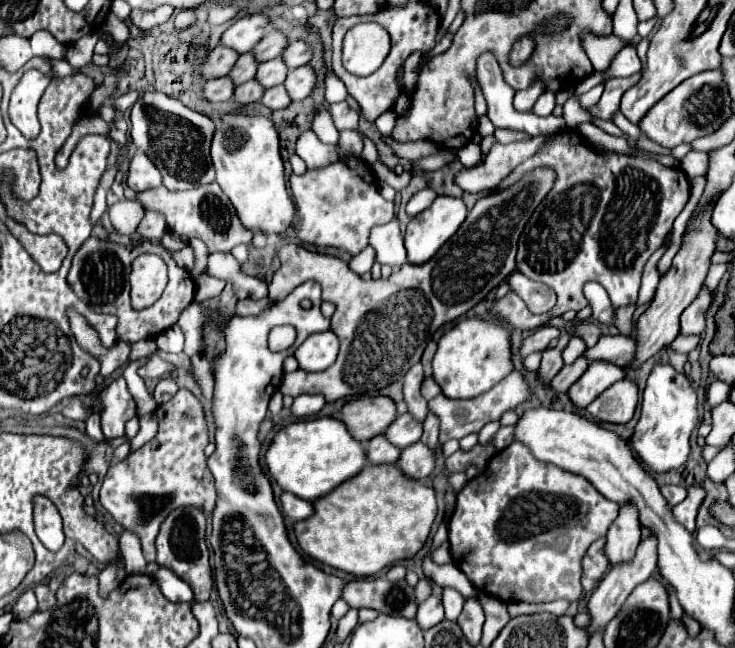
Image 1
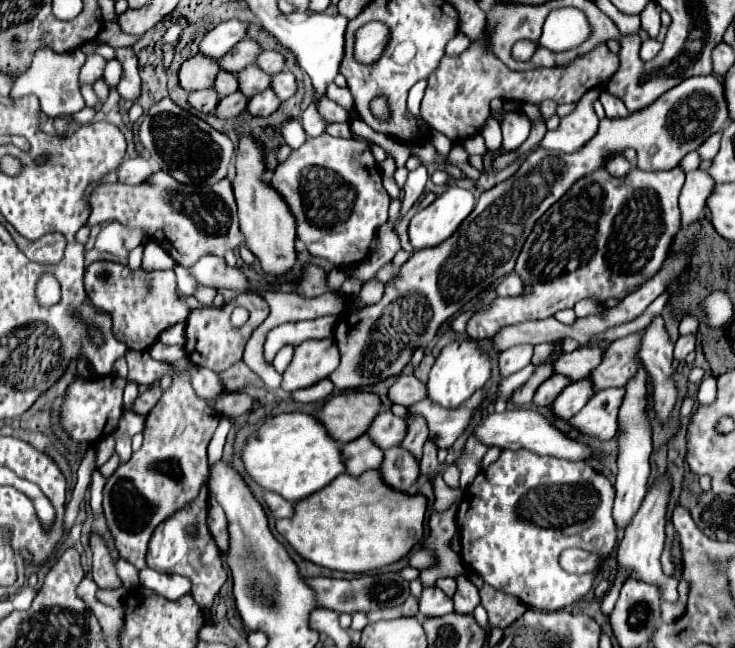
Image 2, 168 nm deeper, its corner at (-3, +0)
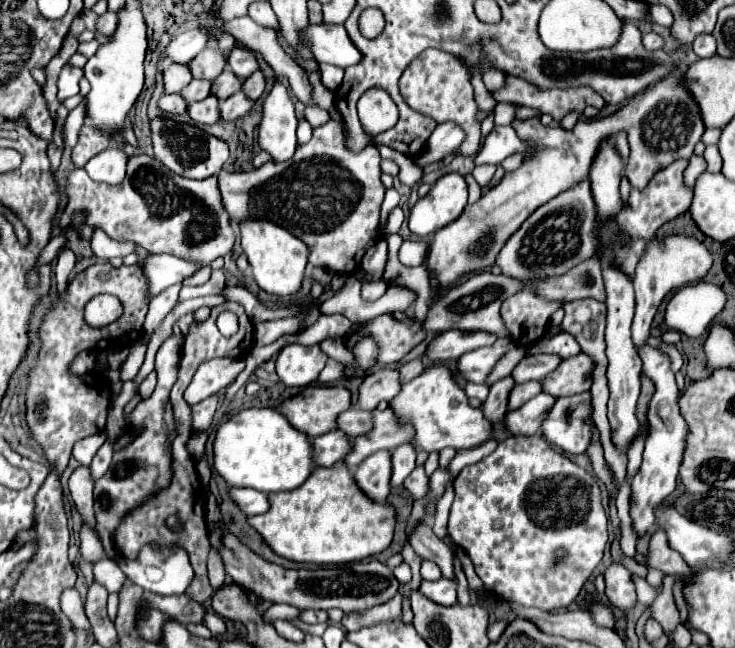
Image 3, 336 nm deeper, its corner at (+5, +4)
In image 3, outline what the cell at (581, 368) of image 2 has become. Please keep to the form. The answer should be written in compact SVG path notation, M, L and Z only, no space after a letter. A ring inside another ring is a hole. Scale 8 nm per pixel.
M526 355L510 373L516 385L526 381L542 381L562 361L558 355Z

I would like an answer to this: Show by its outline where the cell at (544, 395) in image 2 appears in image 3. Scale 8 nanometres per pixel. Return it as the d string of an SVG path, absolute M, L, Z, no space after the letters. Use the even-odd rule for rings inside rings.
M530 381L524 385L516 385L510 395L508 395L508 411L522 407L528 399L532 399L534 395L540 393L540 383L538 381Z

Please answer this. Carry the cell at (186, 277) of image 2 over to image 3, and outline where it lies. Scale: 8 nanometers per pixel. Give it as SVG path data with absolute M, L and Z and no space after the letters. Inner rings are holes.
M209 266L203 267L198 270L192 277L186 278L182 282L182 286L200 286L210 279L212 269Z

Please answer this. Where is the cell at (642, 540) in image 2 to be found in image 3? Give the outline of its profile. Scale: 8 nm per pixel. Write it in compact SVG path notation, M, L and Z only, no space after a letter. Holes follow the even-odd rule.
M640 347L638 355L644 363L644 373L654 381L656 385L656 393L650 401L648 407L648 437L646 437L646 447L644 447L644 455L642 455L642 465L638 469L638 473L632 479L632 521L634 521L634 531L636 533L644 533L648 531L648 527L654 525L654 507L660 505L676 487L676 477L678 477L678 469L682 463L682 455L686 449L686 435L688 435L688 425L684 421L684 417L680 415L678 409L678 397L680 391L676 387L674 381L674 373L670 369L670 359L668 355L660 353L654 347Z

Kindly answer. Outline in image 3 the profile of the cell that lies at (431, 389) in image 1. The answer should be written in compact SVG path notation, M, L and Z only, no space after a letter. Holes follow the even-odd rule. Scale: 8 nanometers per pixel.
M378 369L364 377L358 387L358 407L364 411L376 409L380 401L390 401L400 391L396 369Z

